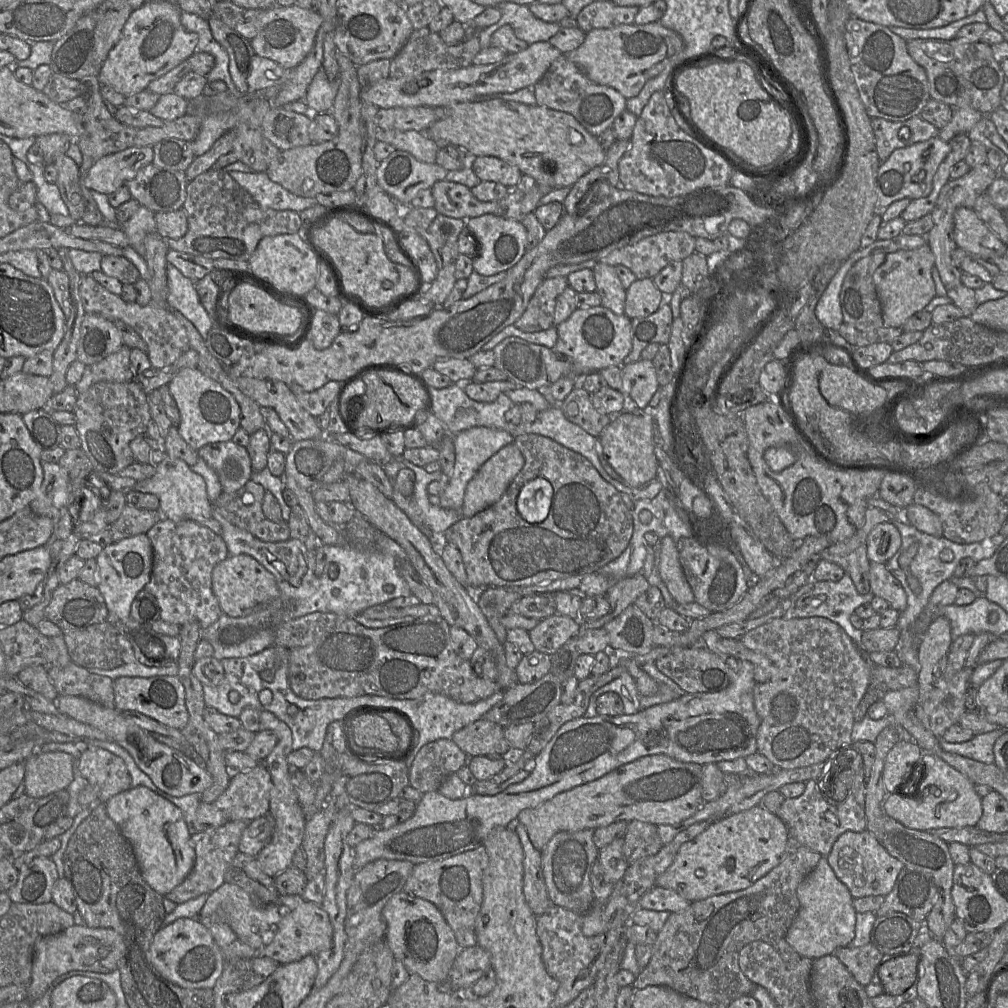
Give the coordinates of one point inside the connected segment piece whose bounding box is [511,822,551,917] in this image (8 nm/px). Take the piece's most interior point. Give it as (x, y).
(534, 889)

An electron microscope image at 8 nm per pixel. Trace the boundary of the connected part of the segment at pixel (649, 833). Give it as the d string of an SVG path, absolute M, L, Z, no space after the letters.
M638 820L628 822L623 840L624 855L629 865L657 854L664 846L658 835L657 826Z

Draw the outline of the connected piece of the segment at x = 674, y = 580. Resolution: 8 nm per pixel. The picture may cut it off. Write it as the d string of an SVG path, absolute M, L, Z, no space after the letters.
M670 536L661 540L661 554L658 573L673 599L679 604L688 604L695 601L682 566L676 542Z

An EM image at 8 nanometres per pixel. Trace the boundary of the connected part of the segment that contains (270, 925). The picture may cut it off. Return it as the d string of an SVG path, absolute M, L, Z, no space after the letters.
M228 882L209 894L199 919L206 925L209 922L227 923L237 937L254 948L258 955L269 957L279 964L316 955L329 948L333 936L329 915L321 905L307 901L301 895L280 895L275 902L258 907L245 890Z

